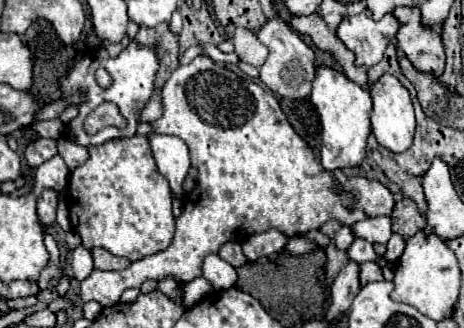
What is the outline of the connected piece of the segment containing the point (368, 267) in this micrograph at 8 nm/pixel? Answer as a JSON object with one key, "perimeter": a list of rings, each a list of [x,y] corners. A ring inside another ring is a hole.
{"perimeter":[[[364,262],[360,266],[360,286],[376,280],[382,280],[382,270],[374,262]]]}

